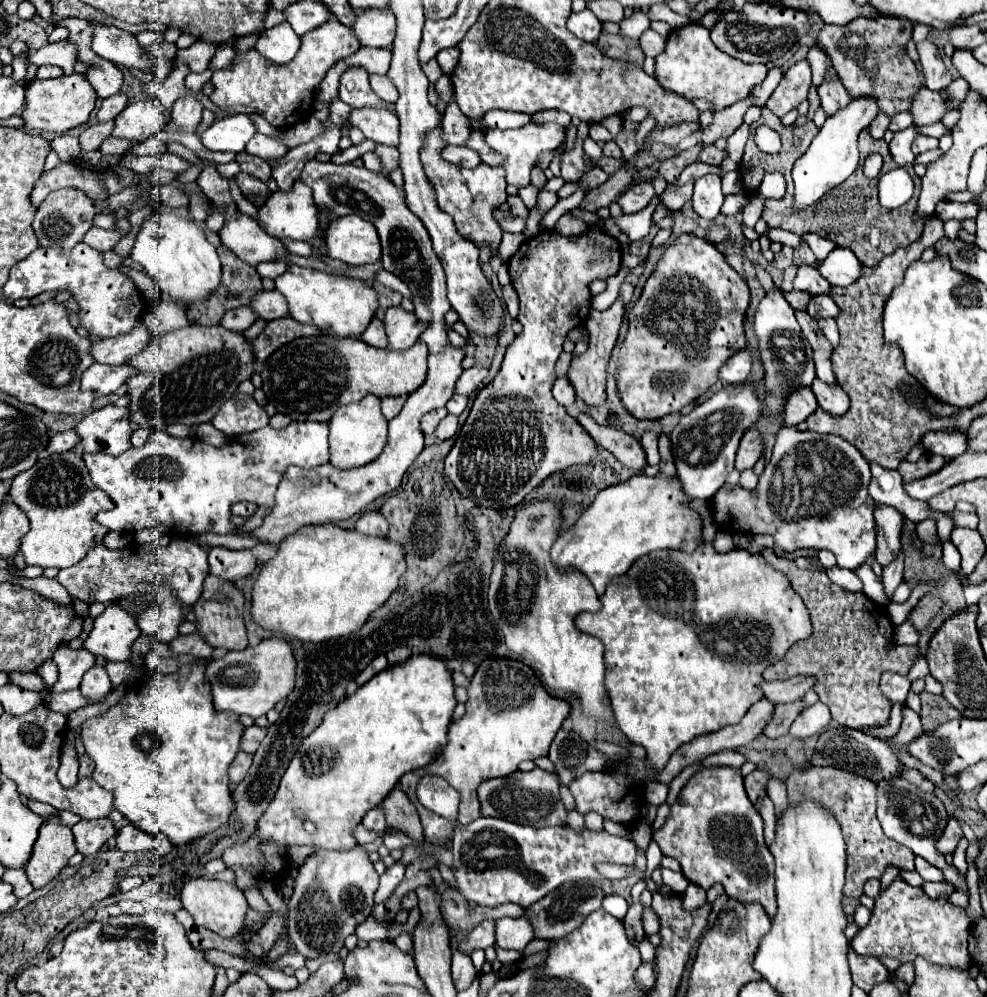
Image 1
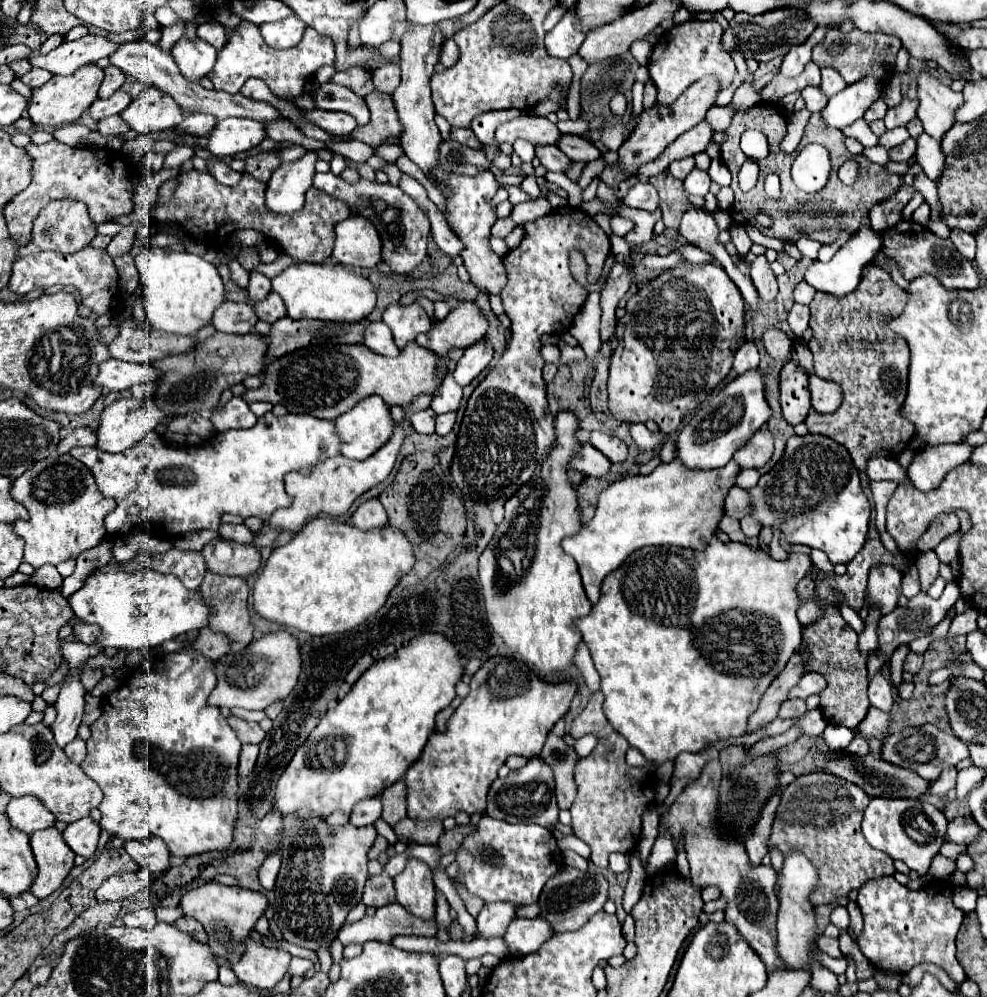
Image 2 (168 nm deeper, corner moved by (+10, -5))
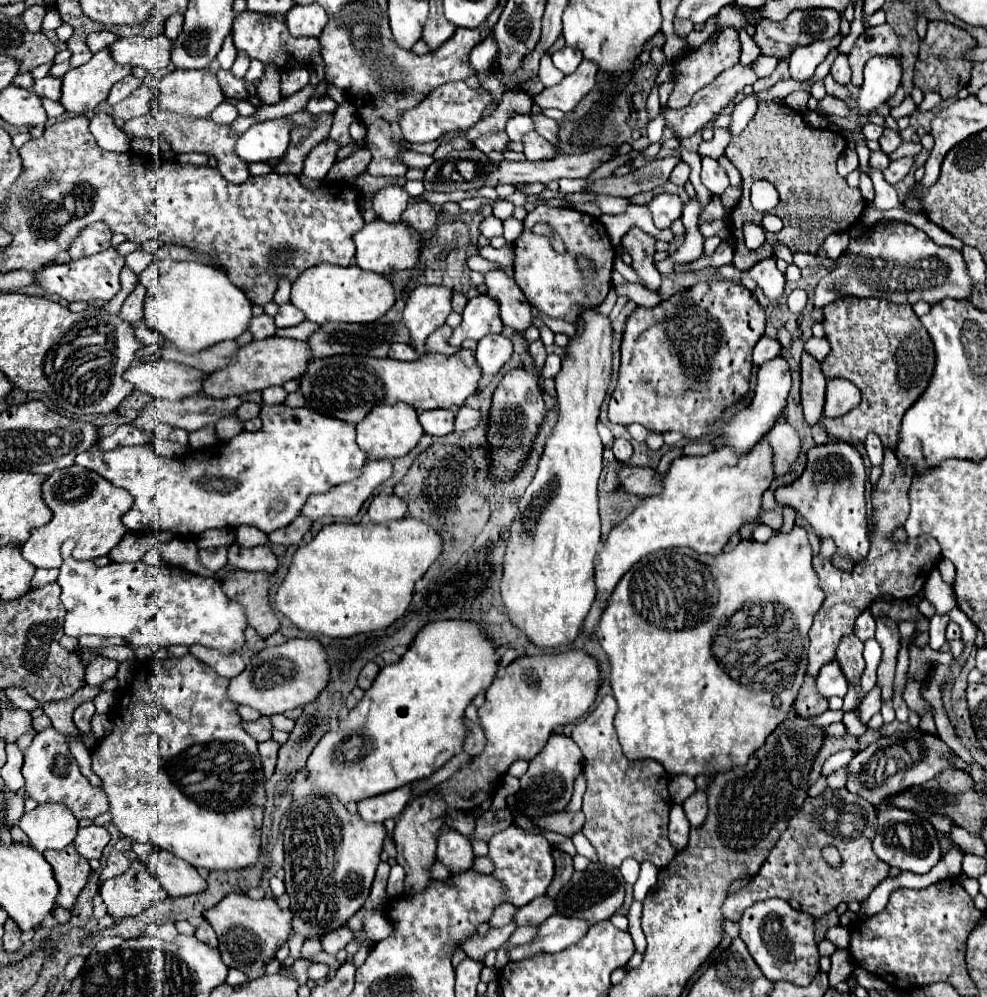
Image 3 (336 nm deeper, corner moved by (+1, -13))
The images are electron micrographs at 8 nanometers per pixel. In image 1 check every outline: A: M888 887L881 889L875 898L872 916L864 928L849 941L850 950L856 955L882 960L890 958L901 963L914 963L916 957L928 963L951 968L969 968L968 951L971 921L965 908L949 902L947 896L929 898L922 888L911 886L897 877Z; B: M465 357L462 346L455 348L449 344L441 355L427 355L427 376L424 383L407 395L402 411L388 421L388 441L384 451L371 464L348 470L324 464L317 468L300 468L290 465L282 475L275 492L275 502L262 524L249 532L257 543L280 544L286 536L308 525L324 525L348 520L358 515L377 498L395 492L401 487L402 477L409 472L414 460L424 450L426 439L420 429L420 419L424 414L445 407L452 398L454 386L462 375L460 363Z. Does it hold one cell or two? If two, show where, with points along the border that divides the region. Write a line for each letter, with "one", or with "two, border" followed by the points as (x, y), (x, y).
A: one
B: one

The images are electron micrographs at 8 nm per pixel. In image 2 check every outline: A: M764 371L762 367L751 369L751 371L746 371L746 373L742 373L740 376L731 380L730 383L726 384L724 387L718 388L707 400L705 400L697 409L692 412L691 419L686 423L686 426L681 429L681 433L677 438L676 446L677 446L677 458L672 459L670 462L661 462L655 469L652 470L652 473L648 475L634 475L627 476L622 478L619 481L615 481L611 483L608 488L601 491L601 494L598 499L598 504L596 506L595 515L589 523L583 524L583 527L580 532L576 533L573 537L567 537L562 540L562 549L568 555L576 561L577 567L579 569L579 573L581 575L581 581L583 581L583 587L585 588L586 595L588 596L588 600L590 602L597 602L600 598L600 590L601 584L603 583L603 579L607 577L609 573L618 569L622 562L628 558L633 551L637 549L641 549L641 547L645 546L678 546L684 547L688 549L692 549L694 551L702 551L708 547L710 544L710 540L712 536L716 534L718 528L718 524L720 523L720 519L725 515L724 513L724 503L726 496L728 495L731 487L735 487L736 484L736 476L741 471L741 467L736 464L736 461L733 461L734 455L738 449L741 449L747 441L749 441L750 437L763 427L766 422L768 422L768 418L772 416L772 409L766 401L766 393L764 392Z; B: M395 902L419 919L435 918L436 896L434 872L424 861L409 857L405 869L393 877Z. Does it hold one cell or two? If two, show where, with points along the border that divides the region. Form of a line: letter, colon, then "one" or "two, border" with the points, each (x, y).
A: two, border (677, 458), (690, 468), (702, 469), (717, 468), (732, 460)
B: one

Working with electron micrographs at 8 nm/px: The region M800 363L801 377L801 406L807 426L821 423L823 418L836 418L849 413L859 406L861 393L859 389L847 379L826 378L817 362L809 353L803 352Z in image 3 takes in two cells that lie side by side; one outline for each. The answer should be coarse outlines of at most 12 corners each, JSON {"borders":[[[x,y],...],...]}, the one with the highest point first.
{"borders":[[[803,352],[801,406],[807,426],[821,423],[827,378]],[[828,378],[823,418],[849,413],[861,402],[847,379]]]}

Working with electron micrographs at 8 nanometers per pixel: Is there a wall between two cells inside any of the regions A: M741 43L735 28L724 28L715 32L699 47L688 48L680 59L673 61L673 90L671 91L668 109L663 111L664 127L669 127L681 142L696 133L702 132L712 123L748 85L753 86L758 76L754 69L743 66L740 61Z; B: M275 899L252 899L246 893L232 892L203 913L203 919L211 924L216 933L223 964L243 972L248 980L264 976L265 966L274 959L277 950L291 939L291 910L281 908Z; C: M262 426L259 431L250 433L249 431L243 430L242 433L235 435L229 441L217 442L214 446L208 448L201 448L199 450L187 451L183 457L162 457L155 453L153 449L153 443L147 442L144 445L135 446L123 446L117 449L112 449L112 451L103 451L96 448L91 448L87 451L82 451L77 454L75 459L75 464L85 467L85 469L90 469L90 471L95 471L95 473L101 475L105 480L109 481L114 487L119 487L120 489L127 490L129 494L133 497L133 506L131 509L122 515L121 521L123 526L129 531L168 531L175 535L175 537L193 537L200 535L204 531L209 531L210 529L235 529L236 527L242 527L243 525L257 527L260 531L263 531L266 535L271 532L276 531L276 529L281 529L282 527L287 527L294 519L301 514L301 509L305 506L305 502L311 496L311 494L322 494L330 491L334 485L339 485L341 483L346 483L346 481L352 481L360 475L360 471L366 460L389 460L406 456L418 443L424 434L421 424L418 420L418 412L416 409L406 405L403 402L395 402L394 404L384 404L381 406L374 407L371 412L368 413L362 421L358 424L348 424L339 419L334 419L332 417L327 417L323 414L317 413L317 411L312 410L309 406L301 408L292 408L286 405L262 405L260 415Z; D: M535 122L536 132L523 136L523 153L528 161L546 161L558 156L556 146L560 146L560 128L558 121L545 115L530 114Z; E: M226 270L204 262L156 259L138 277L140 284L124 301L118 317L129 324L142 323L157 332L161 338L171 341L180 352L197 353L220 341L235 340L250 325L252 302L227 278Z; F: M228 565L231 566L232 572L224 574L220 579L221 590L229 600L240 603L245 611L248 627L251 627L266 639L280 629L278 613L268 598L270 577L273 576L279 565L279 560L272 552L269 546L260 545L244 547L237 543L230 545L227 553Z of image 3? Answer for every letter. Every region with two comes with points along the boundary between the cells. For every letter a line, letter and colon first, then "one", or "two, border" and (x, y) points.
A: two, border (738, 63), (727, 68), (708, 84), (704, 85), (682, 108), (668, 108)
B: one
C: two, border (355, 425), (356, 444), (368, 459)
D: two, border (535, 132), (538, 132), (555, 147)
E: two, border (140, 282), (146, 289), (141, 322)
F: two, border (233, 571), (235, 569), (264, 571), (270, 575)

